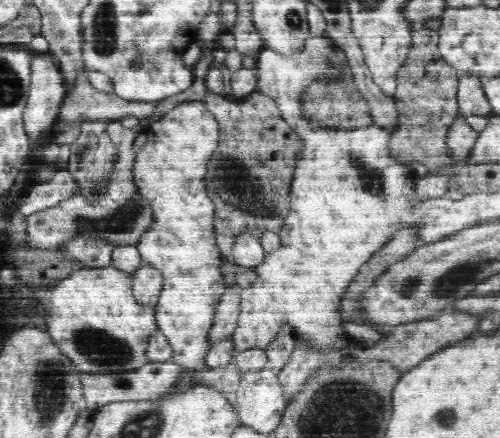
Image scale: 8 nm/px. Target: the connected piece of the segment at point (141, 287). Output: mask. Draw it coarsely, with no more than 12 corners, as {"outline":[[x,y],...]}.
{"outline":[[152,266],[132,274],[132,289],[140,305],[155,309],[162,275]]}

